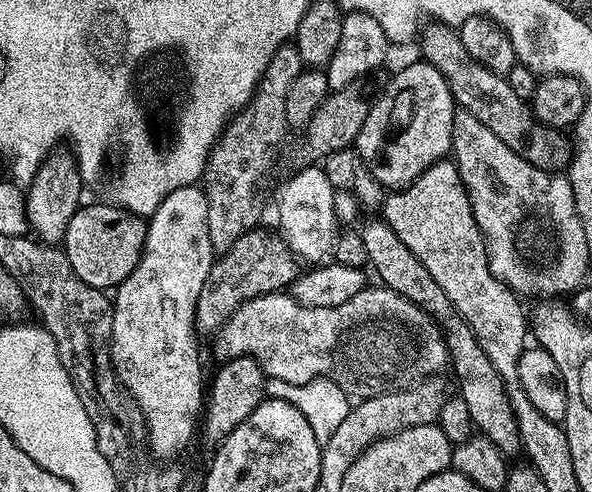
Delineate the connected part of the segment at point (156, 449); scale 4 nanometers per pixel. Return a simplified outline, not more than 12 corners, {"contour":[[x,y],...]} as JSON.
{"contour":[[200,184],[148,218],[118,285],[113,369],[154,458],[203,413],[199,291],[215,254]]}

